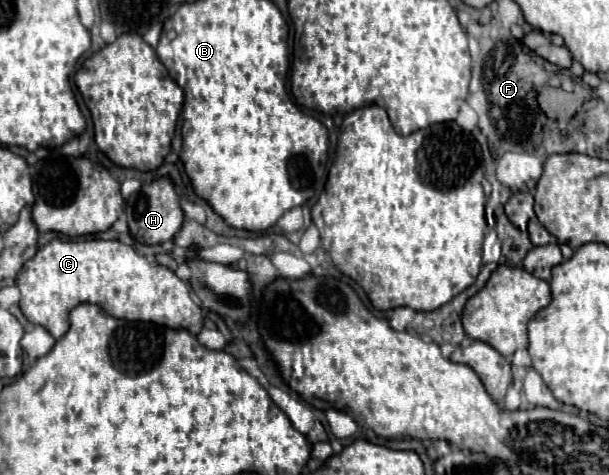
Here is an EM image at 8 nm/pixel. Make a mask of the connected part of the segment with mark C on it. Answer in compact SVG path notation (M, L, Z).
M59 238L49 241L41 247L35 257L31 257L21 273L17 275L17 287L21 291L21 311L23 315L35 323L45 327L55 339L63 337L69 329L69 313L73 307L81 303L95 303L105 313L117 319L127 321L149 321L157 325L167 325L171 329L187 329L197 335L203 329L203 311L197 303L193 303L189 287L169 269L157 263L149 263L145 257L137 255L137 251L119 240L80 239L61 241Z

